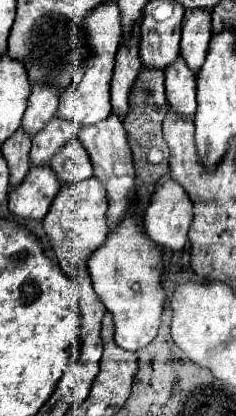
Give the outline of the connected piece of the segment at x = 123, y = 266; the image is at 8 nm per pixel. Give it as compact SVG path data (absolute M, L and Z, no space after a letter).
M129 213L115 231L109 231L105 245L91 255L87 265L99 301L113 315L115 343L133 353L149 345L157 335L165 303L165 293L161 287L163 259L161 249L143 233L133 213Z

